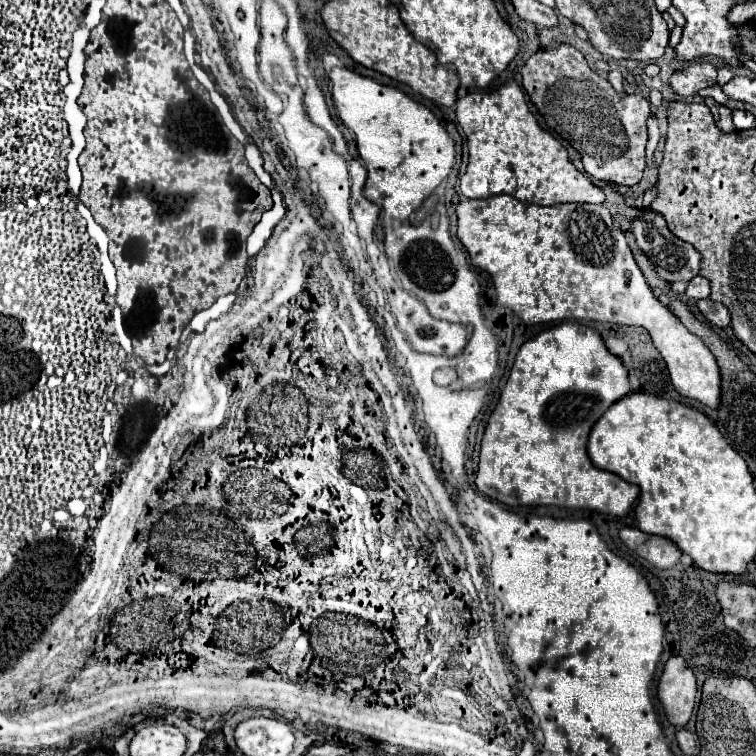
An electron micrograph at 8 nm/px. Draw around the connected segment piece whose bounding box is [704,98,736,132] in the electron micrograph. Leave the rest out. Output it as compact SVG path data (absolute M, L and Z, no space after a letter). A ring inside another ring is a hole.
M704 98L706 100L706 106L712 110L714 114L714 120L716 120L716 126L722 130L722 132L734 132L734 124L732 124L732 110L726 108L726 106L720 106L718 102L714 102L712 98Z

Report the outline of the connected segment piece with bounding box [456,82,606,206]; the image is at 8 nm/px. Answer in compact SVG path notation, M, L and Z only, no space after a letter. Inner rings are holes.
M508 82L496 92L470 92L456 102L456 118L462 126L470 150L470 162L466 174L460 178L460 192L466 198L490 198L496 194L510 194L522 202L538 204L538 206L552 206L560 202L590 202L602 204L604 192L592 184L592 180L578 172L574 164L568 160L566 148L542 130L528 108L524 92L516 82Z

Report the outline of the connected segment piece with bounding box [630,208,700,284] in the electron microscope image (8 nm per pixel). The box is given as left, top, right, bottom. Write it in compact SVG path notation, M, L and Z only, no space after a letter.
M652 208L650 210L640 210L640 214L630 224L630 232L634 234L638 248L650 258L650 262L654 264L654 268L656 268L656 272L662 280L666 280L670 284L672 282L688 282L690 278L694 278L700 272L700 254L690 244L676 238L668 230L662 214L654 212Z

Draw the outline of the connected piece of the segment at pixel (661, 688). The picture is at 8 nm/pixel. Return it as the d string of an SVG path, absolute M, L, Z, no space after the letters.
M672 656L666 662L658 682L658 696L670 724L676 728L686 726L694 710L696 678L682 656Z

